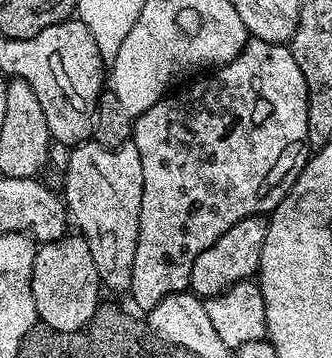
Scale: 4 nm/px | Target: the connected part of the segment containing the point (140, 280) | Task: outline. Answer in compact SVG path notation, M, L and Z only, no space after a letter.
M250 37L245 43L245 48L231 62L225 63L204 77L194 78L193 81L190 87L185 87L182 91L174 90L166 94L165 98L151 105L151 109L147 109L133 120L131 141L135 149L139 149L139 157L143 161L143 205L139 209L139 241L135 245L135 265L131 268L131 285L127 295L128 298L133 298L134 305L138 307L136 310L141 313L155 309L155 305L159 305L163 297L186 290L191 277L191 265L195 265L195 257L199 257L203 249L211 249L211 245L215 245L215 241L219 241L219 237L223 237L223 233L227 233L231 225L252 215L268 216L272 213L283 201L283 197L287 197L291 185L295 185L311 154L307 125L307 81L303 77L303 69L299 69L292 50L286 44Z

